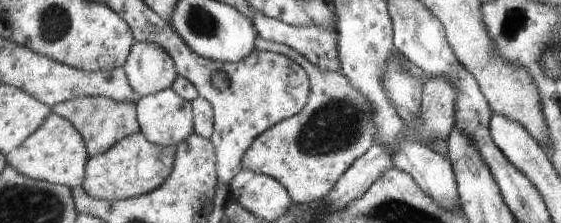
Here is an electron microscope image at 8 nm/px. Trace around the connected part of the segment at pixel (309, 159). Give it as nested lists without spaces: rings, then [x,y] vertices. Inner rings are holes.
[[[256,39],[256,50],[290,57],[312,77],[312,97],[295,117],[262,133],[244,155],[243,169],[280,181],[295,203],[327,200],[328,195],[355,164],[376,144],[376,121],[372,101],[352,85],[343,71],[324,71],[285,44]]]

